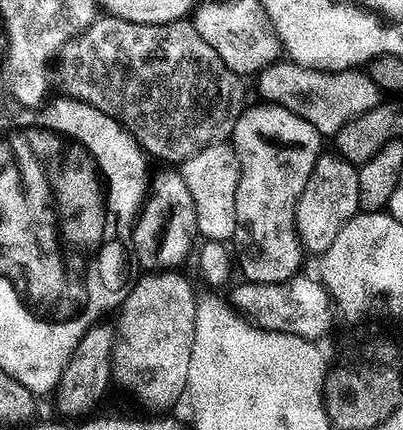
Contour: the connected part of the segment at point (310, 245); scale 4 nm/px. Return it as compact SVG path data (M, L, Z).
M324 151L317 158L309 174L309 182L305 182L305 190L301 190L301 198L295 207L295 229L300 244L308 253L322 254L332 245L338 231L359 212L358 177L358 167L334 151Z

